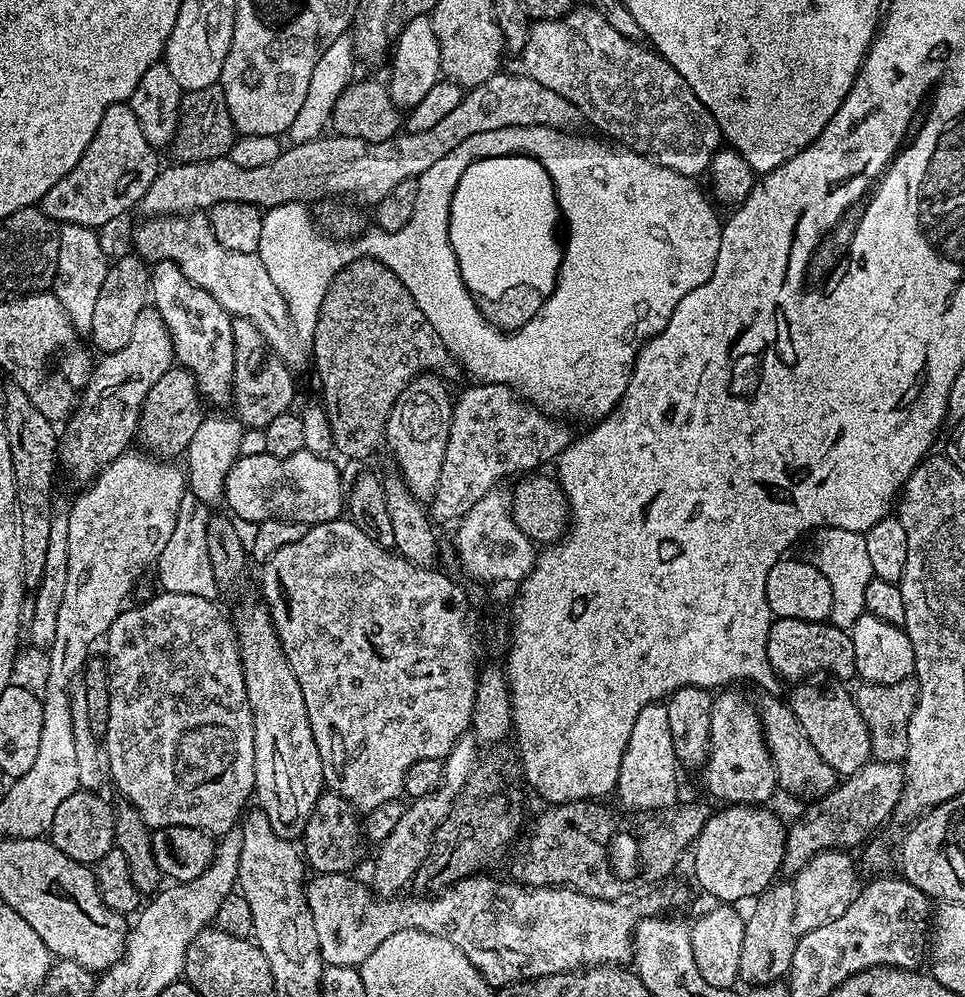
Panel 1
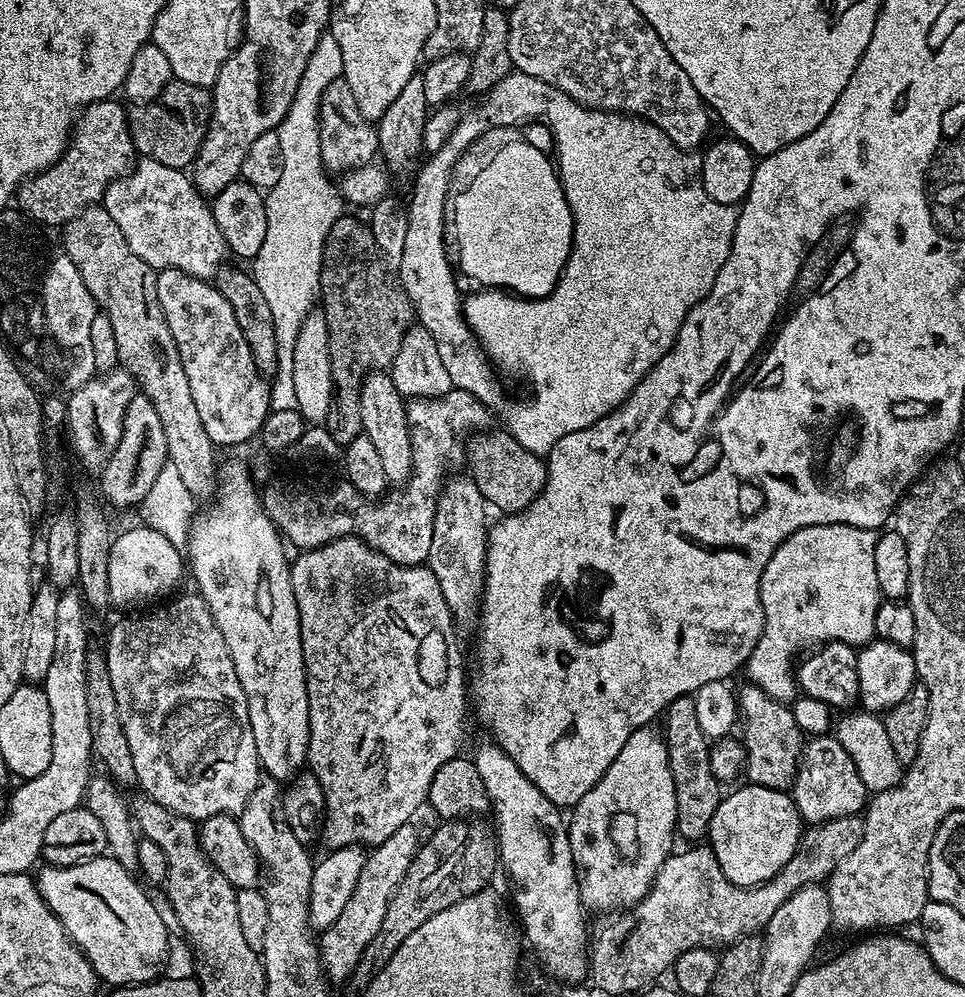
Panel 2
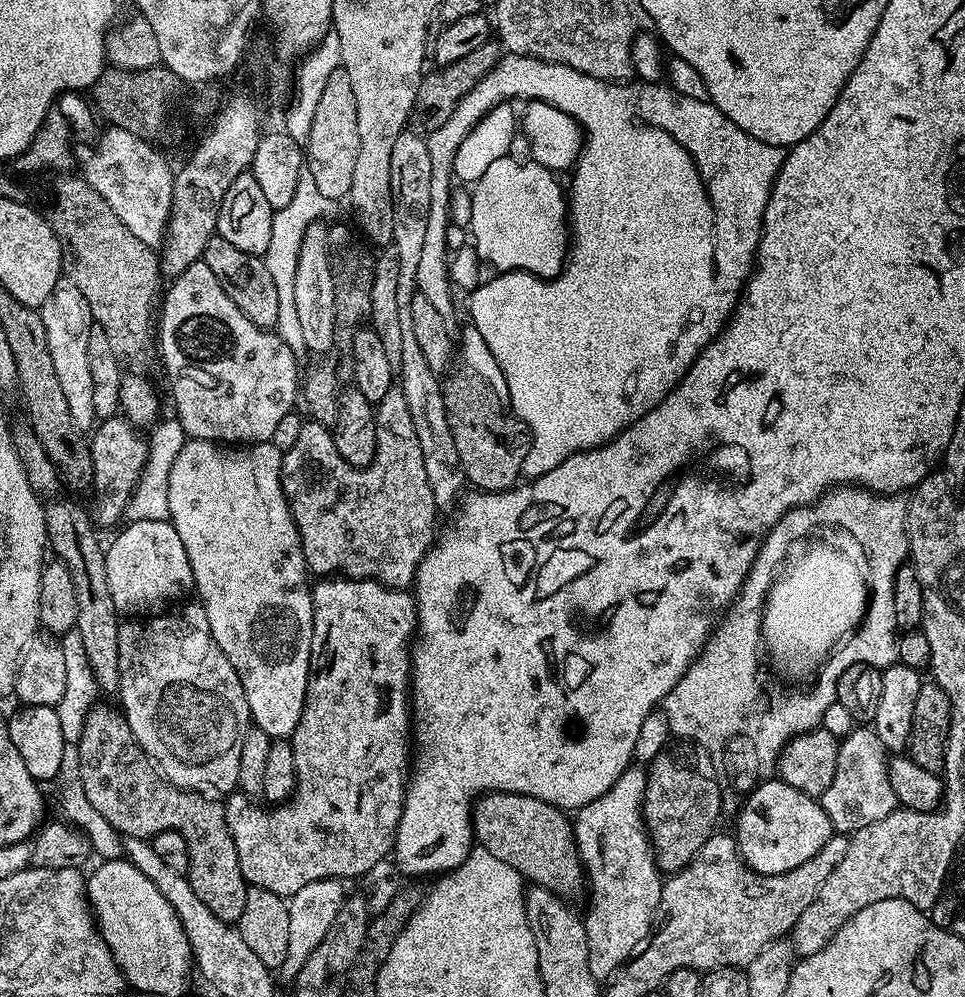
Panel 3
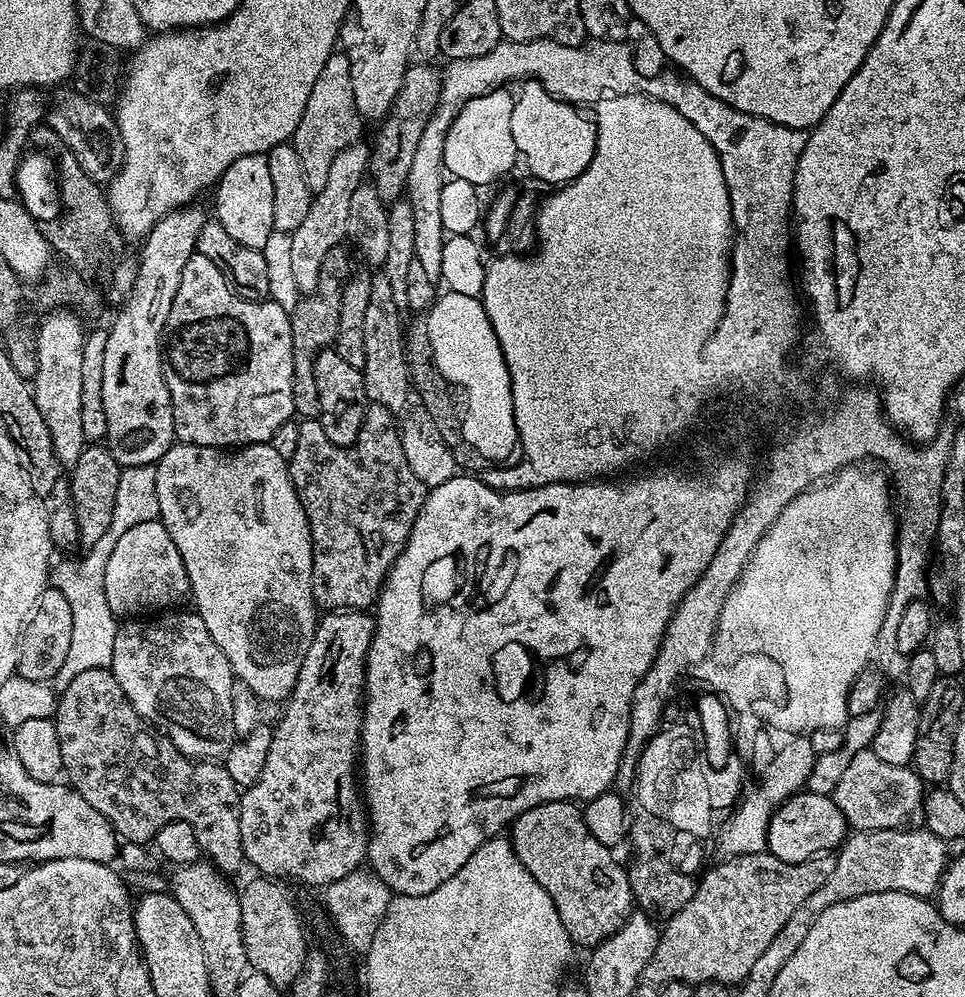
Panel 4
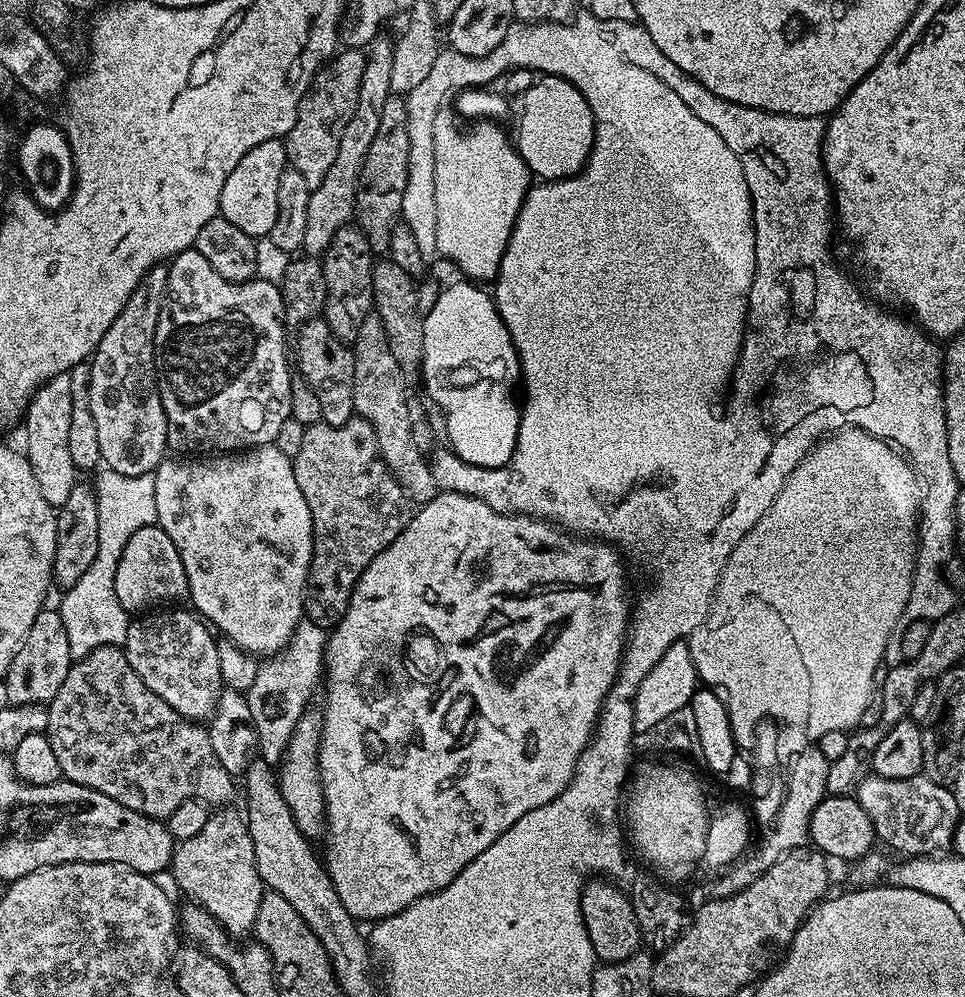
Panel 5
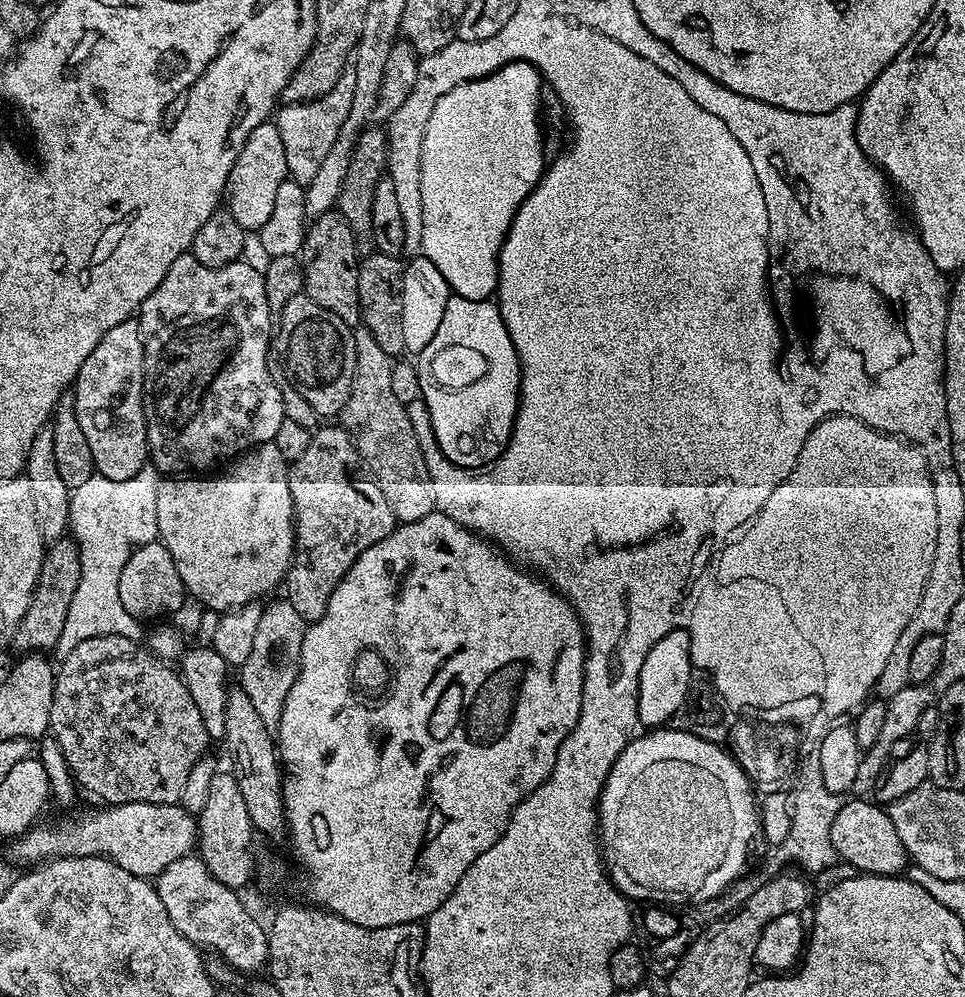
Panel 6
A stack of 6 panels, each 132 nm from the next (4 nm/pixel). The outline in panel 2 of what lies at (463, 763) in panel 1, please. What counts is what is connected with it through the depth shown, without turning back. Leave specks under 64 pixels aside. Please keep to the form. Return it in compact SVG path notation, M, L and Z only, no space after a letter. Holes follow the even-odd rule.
M409 822L398 826L398 830L390 834L386 842L375 845L367 853L365 865L355 883L354 894L350 895L350 902L343 907L338 920L319 933L320 964L329 981L344 980L348 975L351 977L360 965L366 946L370 946L370 938L378 934L378 926L382 926L382 918L386 918L386 906L390 906L394 890L398 890L402 878L406 878L406 870L410 870L410 862L420 850L422 835L414 825Z

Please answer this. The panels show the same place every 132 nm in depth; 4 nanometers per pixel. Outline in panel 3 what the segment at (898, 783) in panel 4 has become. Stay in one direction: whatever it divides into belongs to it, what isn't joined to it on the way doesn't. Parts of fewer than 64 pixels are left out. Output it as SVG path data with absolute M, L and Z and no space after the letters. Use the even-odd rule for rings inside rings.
M871 726L853 727L848 737L840 740L838 766L834 766L834 780L826 786L818 798L830 818L833 829L840 834L851 834L870 826L870 822L882 822L886 814L896 811L894 786L888 777L889 753L882 746L875 728Z

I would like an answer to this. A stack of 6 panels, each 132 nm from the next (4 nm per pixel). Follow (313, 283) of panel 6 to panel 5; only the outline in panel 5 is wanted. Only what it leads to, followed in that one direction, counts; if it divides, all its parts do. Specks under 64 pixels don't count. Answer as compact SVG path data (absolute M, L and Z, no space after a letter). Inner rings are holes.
M346 226L334 234L330 246L322 257L326 278L326 302L322 319L343 344L353 345L358 338L358 330L368 316L373 315L372 307L372 265L374 253L370 242L359 227Z

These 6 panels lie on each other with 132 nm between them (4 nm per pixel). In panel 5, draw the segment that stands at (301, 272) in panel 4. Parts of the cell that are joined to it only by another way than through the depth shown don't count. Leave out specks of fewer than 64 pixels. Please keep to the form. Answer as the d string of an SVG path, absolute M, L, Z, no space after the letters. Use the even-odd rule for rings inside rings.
M377 35L366 48L362 86L358 86L358 106L354 106L354 114L350 122L346 122L346 130L342 130L338 154L334 163L330 165L326 178L322 178L322 186L312 189L310 206L306 210L306 238L303 247L303 251L312 258L323 257L334 234L346 227L356 210L356 191L362 162L366 162L366 150L370 150L370 142L374 142L374 133L378 131L378 122L382 119L382 106L386 106L388 97L393 95L390 86L390 74L394 66L393 41L387 40L384 36Z

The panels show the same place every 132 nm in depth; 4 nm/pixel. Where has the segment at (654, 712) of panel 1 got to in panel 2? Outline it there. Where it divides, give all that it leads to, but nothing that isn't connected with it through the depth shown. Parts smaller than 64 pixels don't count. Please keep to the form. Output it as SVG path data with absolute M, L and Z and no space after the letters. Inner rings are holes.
M649 726L634 730L634 734L630 734L630 738L626 738L626 746L622 746L618 758L614 758L614 762L610 762L610 770L606 770L606 774L602 774L599 782L590 790L586 790L586 794L582 794L582 798L571 809L572 820L570 816L567 821L570 850L574 854L574 866L576 867L576 877L580 887L580 897L589 913L620 912L623 908L635 909L636 905L644 899L644 895L652 889L654 878L658 878L658 870L662 870L662 866L668 860L668 857L673 855L674 847L672 848L672 843L678 840L676 831L676 787L674 786L674 774L670 774L670 758L668 757L668 746L665 737L659 731L656 733L654 728Z

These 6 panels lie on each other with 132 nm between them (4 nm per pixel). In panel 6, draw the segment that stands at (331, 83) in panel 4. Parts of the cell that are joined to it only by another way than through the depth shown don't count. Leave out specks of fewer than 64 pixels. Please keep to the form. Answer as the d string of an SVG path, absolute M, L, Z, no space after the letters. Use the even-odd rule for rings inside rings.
M348 63L342 70L338 82L322 98L306 100L302 104L284 104L275 113L274 123L278 134L282 134L282 146L286 146L286 166L291 180L302 185L314 182L314 174L322 167L330 146L338 138L338 130L342 130L342 122L346 122L346 114L350 114L350 102L354 98L354 66Z

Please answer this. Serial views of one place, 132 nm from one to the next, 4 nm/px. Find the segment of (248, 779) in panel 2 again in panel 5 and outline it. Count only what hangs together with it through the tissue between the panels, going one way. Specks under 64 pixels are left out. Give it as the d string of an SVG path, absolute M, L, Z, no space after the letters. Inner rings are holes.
M152 610L147 614L140 614L129 623L126 630L126 642L122 645L130 666L178 714L188 720L204 722L216 711L216 700L222 691L222 681L218 670L218 640L213 629L195 611L172 612L176 610Z

